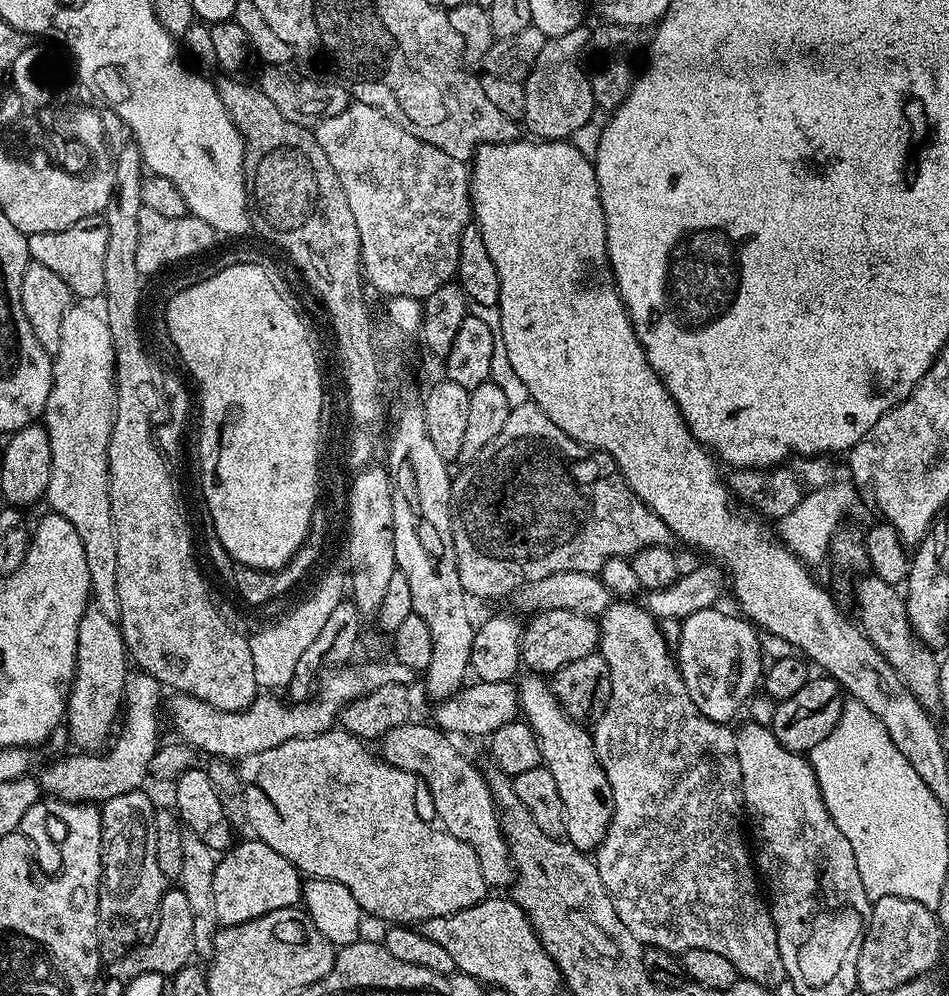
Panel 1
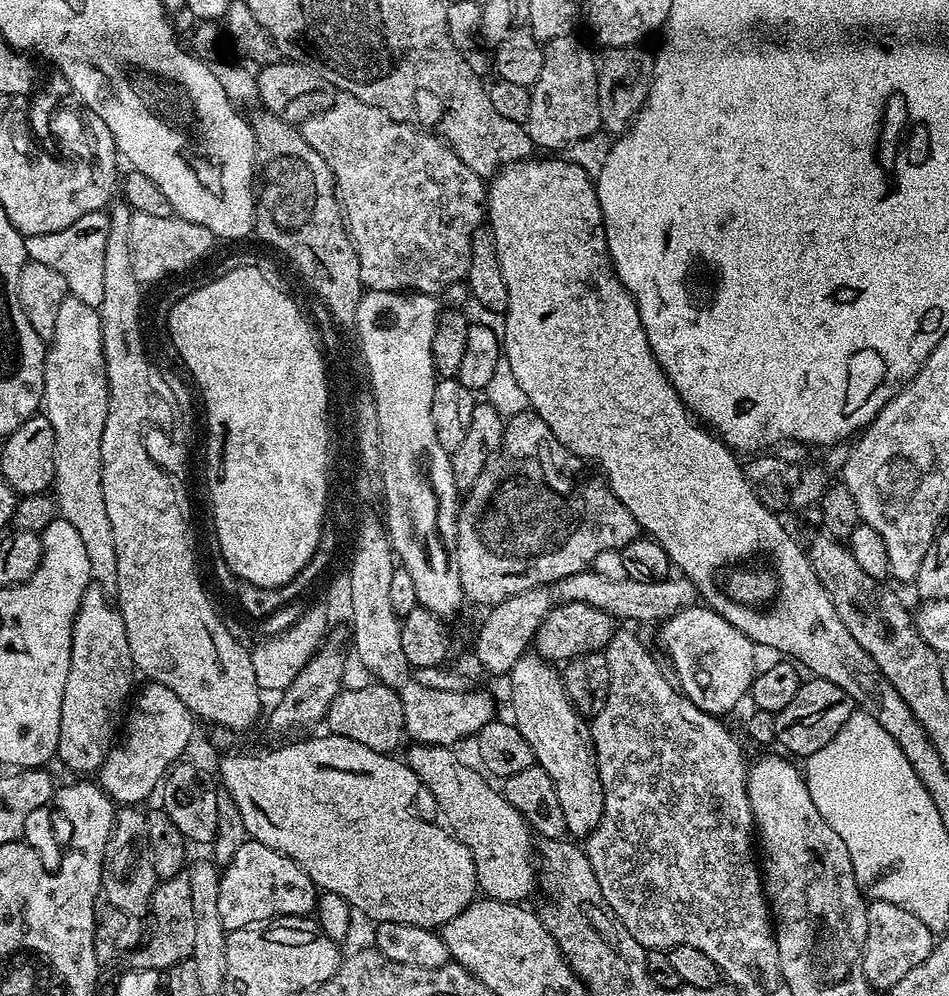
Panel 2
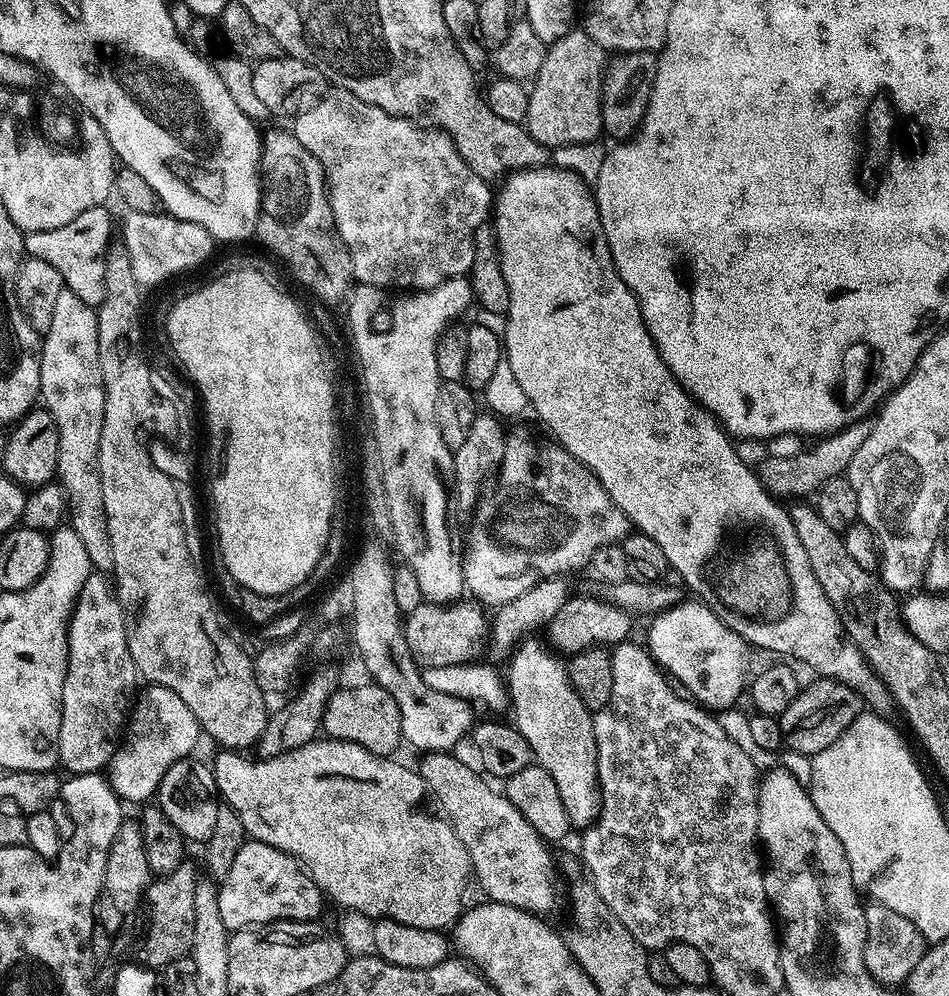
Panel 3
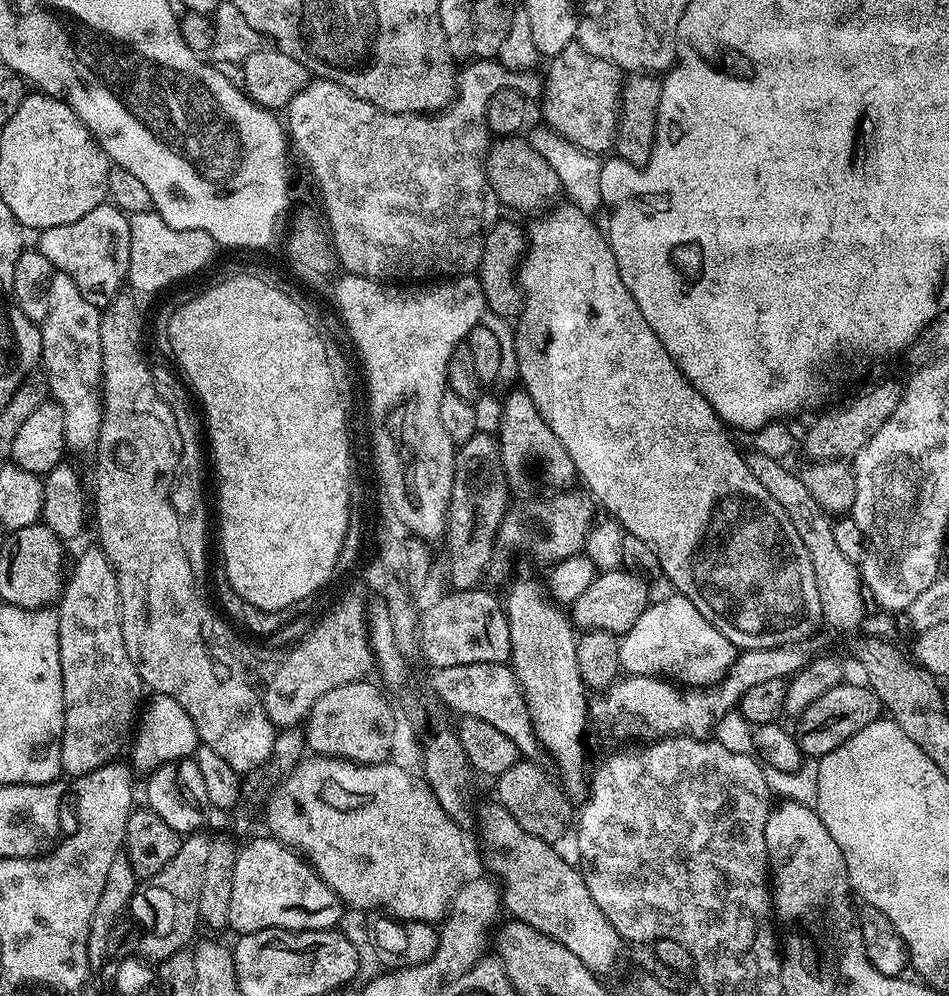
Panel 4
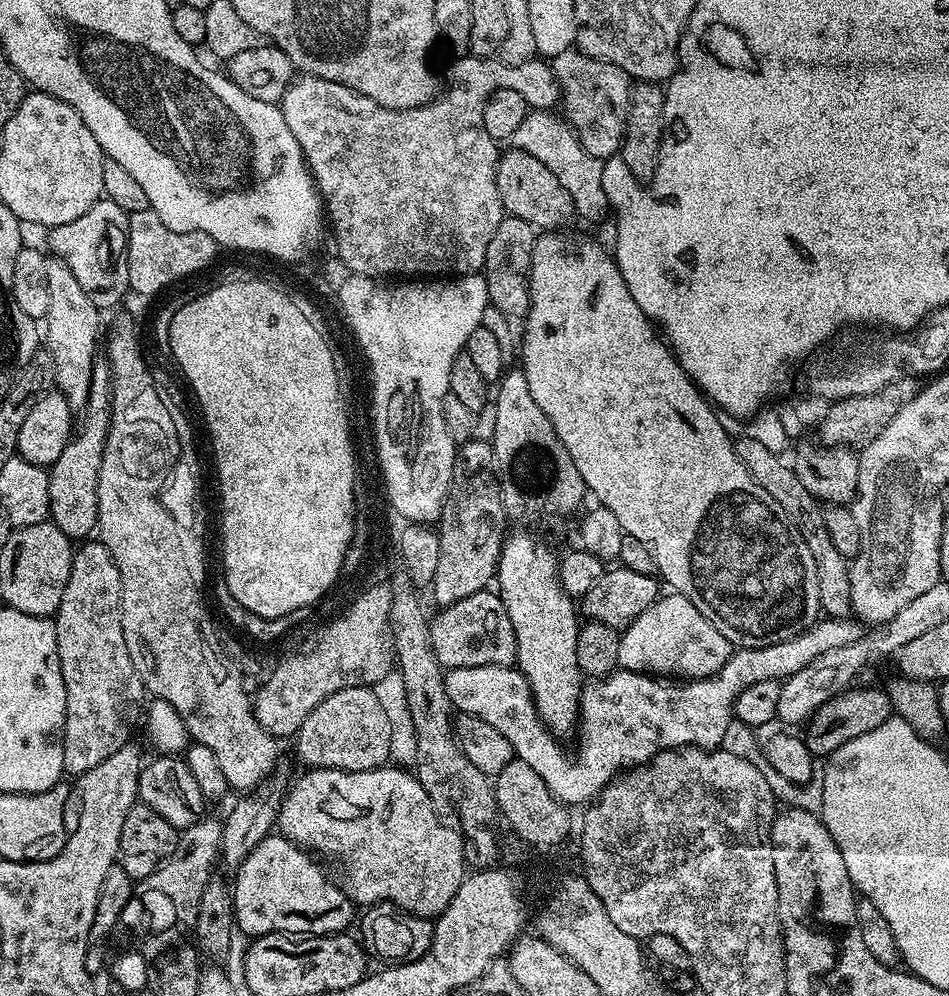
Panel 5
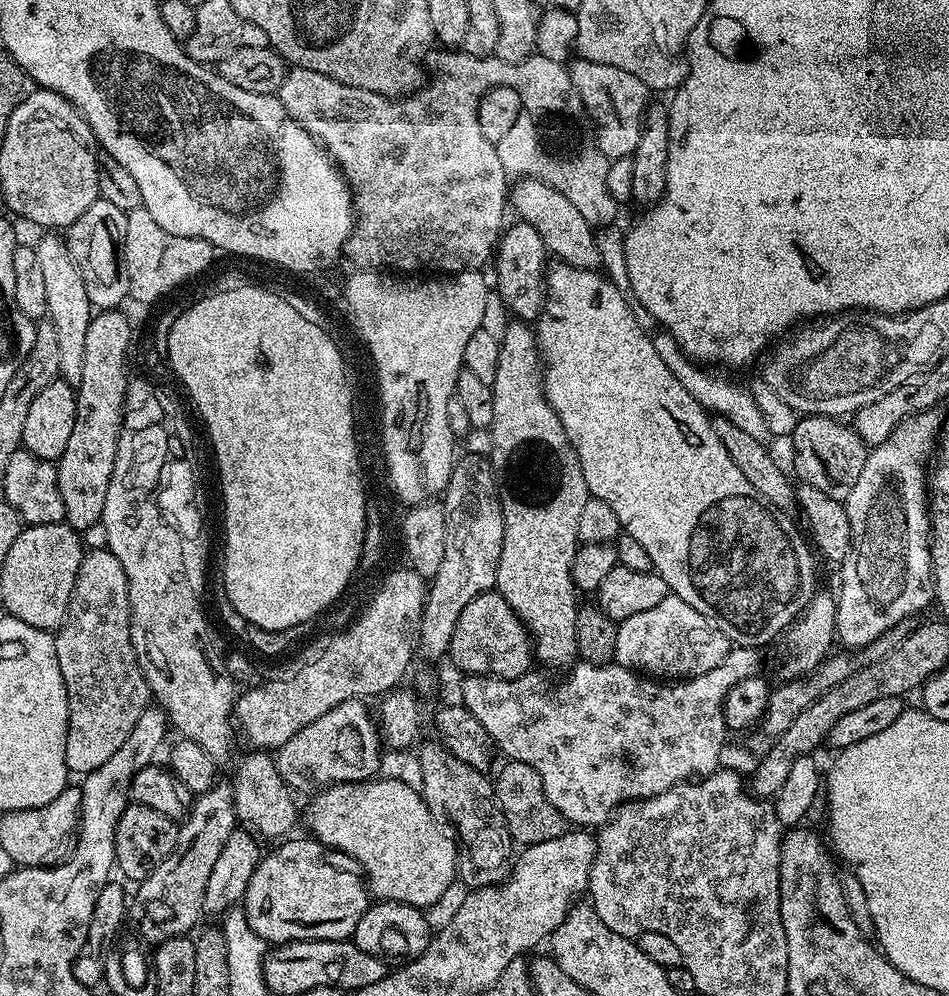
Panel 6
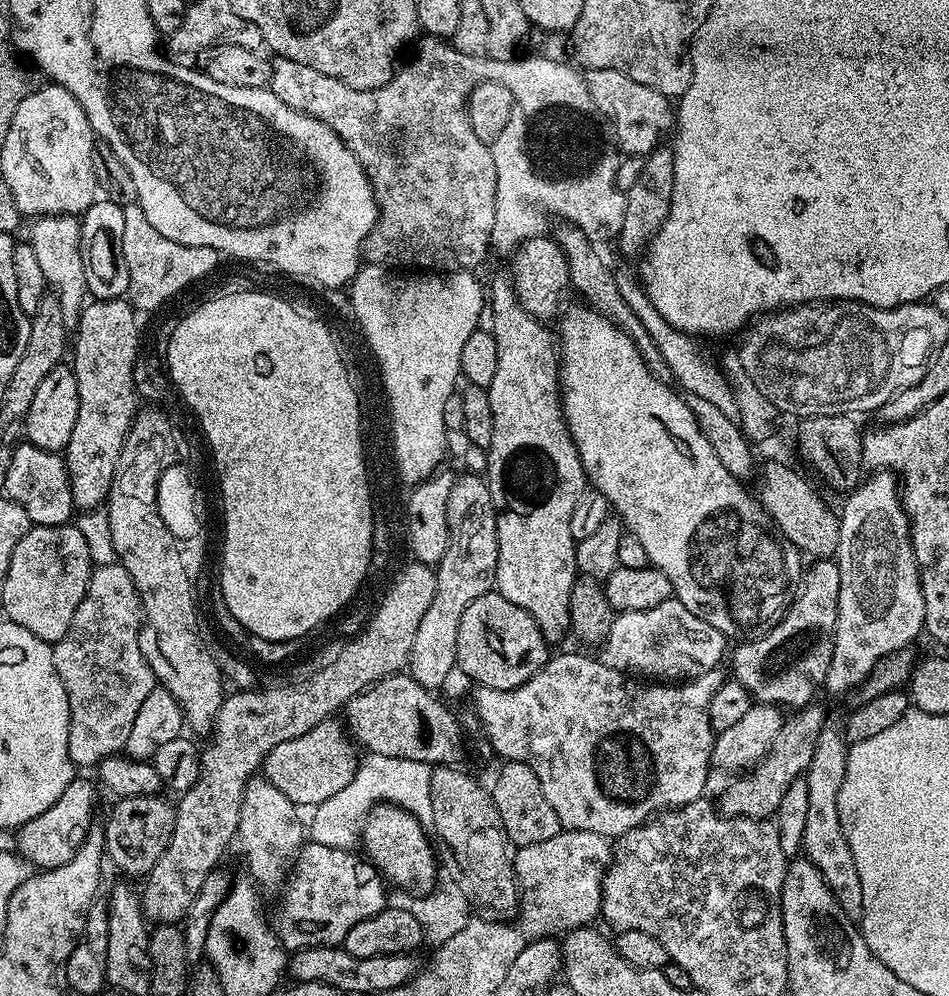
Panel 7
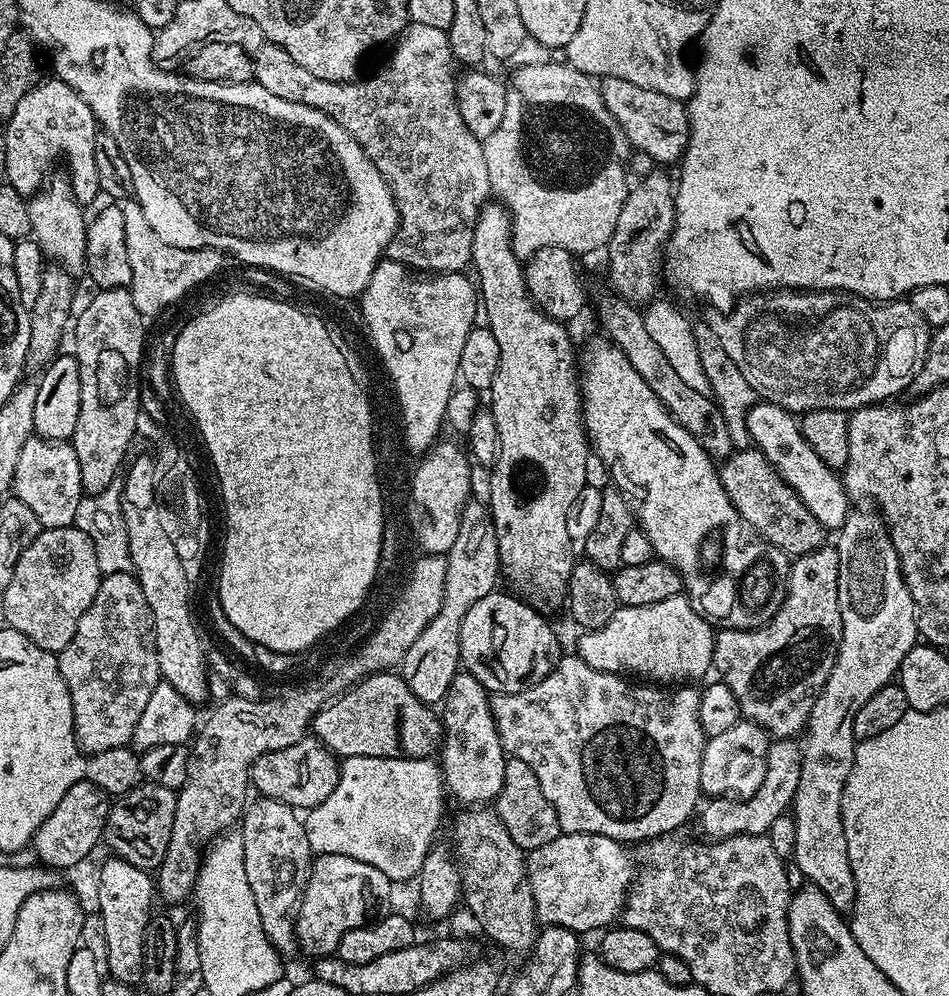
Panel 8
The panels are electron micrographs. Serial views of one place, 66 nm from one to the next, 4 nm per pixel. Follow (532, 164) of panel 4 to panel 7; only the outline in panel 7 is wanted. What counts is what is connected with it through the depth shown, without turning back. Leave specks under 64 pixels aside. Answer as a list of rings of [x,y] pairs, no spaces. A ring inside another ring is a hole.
[[[571,222],[561,223],[561,228],[554,232],[554,239],[560,245],[560,249],[564,251],[564,256],[568,260],[568,279],[571,287],[576,288],[585,296],[587,303],[600,312],[607,320],[613,320],[624,333],[638,346],[638,350],[642,354],[642,358],[646,362],[646,366],[653,372],[657,378],[662,381],[669,379],[669,370],[666,362],[663,361],[662,354],[659,353],[654,340],[647,334],[646,329],[639,322],[637,315],[626,304],[618,292],[618,282],[615,281],[616,273],[612,268],[608,269],[604,265],[604,260],[600,256],[596,256],[593,241],[588,239],[586,233],[581,228],[577,228]]]

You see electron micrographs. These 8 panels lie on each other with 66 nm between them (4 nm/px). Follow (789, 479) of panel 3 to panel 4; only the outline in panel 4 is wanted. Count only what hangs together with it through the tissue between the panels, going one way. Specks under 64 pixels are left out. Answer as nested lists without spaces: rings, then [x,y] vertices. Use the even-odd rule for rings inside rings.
[[[884,380],[881,382],[881,384],[874,385],[873,388],[869,390],[869,392],[862,393],[861,396],[858,397],[857,400],[854,401],[853,404],[849,406],[849,408],[838,408],[834,412],[825,411],[823,414],[820,414],[820,415],[825,414],[825,416],[818,417],[817,420],[814,421],[813,424],[809,426],[808,433],[805,434],[804,438],[802,436],[802,450],[804,446],[804,452],[806,455],[809,456],[807,459],[812,462],[825,462],[828,460],[839,460],[841,462],[844,462],[847,461],[849,458],[855,456],[858,450],[862,450],[862,446],[866,446],[866,442],[870,442],[870,438],[874,438],[874,434],[878,434],[879,428],[882,427],[882,422],[886,422],[890,418],[890,414],[894,414],[894,410],[898,406],[898,402],[900,401],[901,391],[902,388],[899,383],[896,385],[895,382],[892,380]]]

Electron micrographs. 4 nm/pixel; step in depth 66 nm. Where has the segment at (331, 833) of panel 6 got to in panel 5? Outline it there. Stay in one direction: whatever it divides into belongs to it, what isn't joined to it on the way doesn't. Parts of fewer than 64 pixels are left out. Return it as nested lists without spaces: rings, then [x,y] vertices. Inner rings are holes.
[[[385,766],[365,772],[313,768],[305,773],[295,777],[296,785],[285,794],[284,801],[279,801],[279,835],[287,836],[305,850],[321,852],[316,853],[321,857],[333,856],[344,867],[344,893],[357,905],[391,906],[401,913],[425,918],[439,917],[447,910],[466,875],[466,841],[455,827],[440,821],[437,805],[411,771]]]

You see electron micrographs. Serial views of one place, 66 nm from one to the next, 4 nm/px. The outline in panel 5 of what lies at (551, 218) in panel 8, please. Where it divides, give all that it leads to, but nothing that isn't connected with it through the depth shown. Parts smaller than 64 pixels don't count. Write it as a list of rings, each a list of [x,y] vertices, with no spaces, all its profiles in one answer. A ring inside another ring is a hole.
[[[526,117],[522,126],[514,130],[511,143],[517,149],[542,162],[562,182],[562,186],[570,194],[573,209],[580,212],[588,220],[599,221],[610,208],[610,198],[604,189],[604,164],[596,156],[592,156],[584,148],[576,148],[576,136],[568,136],[560,124],[554,120],[531,120]]]

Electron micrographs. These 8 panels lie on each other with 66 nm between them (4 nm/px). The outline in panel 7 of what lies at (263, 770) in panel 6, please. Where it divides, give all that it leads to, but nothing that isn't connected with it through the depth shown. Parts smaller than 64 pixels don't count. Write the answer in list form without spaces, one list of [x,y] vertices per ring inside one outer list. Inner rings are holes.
[[[263,775],[253,776],[244,788],[236,840],[244,851],[244,864],[249,872],[247,875],[261,889],[272,888],[276,883],[279,885],[291,873],[296,853],[305,843],[306,824],[300,821],[296,812],[299,812],[297,804],[286,798],[286,794],[282,794],[282,790],[274,787]]]

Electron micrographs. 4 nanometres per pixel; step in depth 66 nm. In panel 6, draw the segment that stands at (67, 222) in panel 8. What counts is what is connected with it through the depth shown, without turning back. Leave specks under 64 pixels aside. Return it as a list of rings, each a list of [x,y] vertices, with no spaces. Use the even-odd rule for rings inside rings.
[[[44,234],[40,241],[35,241],[34,247],[46,285],[47,319],[58,333],[60,376],[75,386],[82,378],[82,353],[86,350],[86,330],[90,330],[94,309],[86,294],[86,282],[82,282],[82,270],[78,270],[65,237]]]

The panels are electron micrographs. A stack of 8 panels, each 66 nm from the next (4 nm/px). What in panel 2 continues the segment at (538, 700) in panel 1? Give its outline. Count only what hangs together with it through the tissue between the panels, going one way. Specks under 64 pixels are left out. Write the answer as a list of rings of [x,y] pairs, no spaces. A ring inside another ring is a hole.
[[[535,654],[521,656],[511,670],[512,712],[517,730],[530,742],[536,764],[554,782],[558,790],[558,803],[566,818],[567,835],[584,838],[602,822],[604,813],[604,787],[596,765],[596,751],[592,745],[589,721],[572,705],[564,692],[561,673],[549,661]]]

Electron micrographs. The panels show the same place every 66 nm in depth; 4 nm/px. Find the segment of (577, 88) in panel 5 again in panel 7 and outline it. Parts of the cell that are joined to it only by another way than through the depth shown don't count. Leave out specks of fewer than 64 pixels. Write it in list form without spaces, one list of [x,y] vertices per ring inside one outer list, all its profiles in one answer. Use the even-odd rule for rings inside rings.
[[[587,69],[583,73],[586,95],[594,98],[594,106],[610,122],[610,131],[615,139],[617,149],[625,157],[643,158],[653,152],[661,143],[664,135],[674,128],[674,104],[669,97],[658,90],[650,90],[650,86],[642,86],[642,82],[634,82],[622,70]]]

